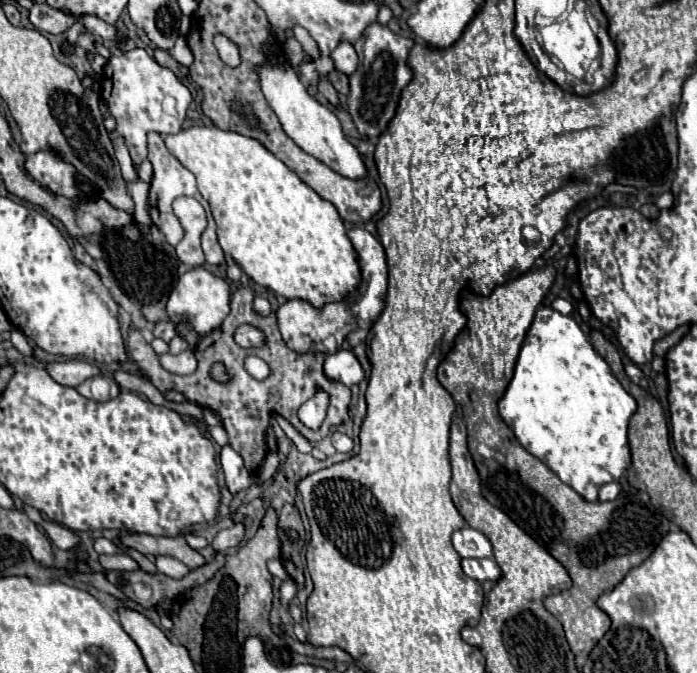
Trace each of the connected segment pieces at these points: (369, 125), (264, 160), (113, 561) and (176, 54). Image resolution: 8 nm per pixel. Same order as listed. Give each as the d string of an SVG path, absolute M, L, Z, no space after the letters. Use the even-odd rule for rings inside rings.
M377 22L369 24L363 34L365 36L355 42L355 48L359 50L359 66L349 76L347 112L351 114L357 130L375 142L379 134L387 128L387 122L395 116L399 94L403 86L407 86L407 82L411 80L411 70L405 60L415 42L411 38L393 34L387 26L381 26Z
M215 126L185 128L179 134L165 136L165 144L169 152L197 178L197 188L209 202L217 222L223 252L231 256L253 282L273 290L277 296L299 298L315 308L323 308L329 302L345 302L361 286L359 258L335 206L319 198L311 186L307 186L263 144Z
M113 554L113 556L99 556L99 562L105 570L115 570L115 572L123 572L123 570L139 570L139 564L129 558L127 554Z
M183 36L175 42L175 48L171 50L171 56L173 56L179 64L183 64L183 66L191 66L191 64L193 64L193 54L191 54L191 50L189 50L189 46L187 46L187 40L185 40Z

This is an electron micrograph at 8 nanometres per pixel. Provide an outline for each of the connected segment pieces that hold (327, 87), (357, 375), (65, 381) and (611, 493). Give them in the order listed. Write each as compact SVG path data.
M321 78L319 82L317 82L317 90L331 102L331 104L339 104L339 98L337 98L337 90L331 86L331 82L329 80L325 80L325 78Z
M339 350L337 354L327 356L323 362L323 374L345 386L353 386L363 380L363 368L349 350Z
M65 360L65 362L47 362L45 370L49 372L49 376L63 384L63 386L71 386L77 388L81 382L85 382L87 378L99 376L99 368L95 364L83 362L83 360Z
M609 482L609 484L605 484L605 486L599 490L599 500L601 500L601 502L615 500L617 494L619 494L619 490L621 490L621 486L619 486L617 482Z

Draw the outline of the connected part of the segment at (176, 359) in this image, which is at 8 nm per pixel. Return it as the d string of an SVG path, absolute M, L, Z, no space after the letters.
M185 350L183 354L177 354L177 356L173 356L173 354L161 354L159 362L171 374L193 374L195 366L197 366L195 354L191 350Z

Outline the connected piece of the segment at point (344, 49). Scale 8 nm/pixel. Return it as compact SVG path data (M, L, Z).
M341 42L333 52L331 52L331 60L335 64L335 70L343 72L343 74L351 74L351 70L355 70L357 66L357 54L353 44L349 42Z

